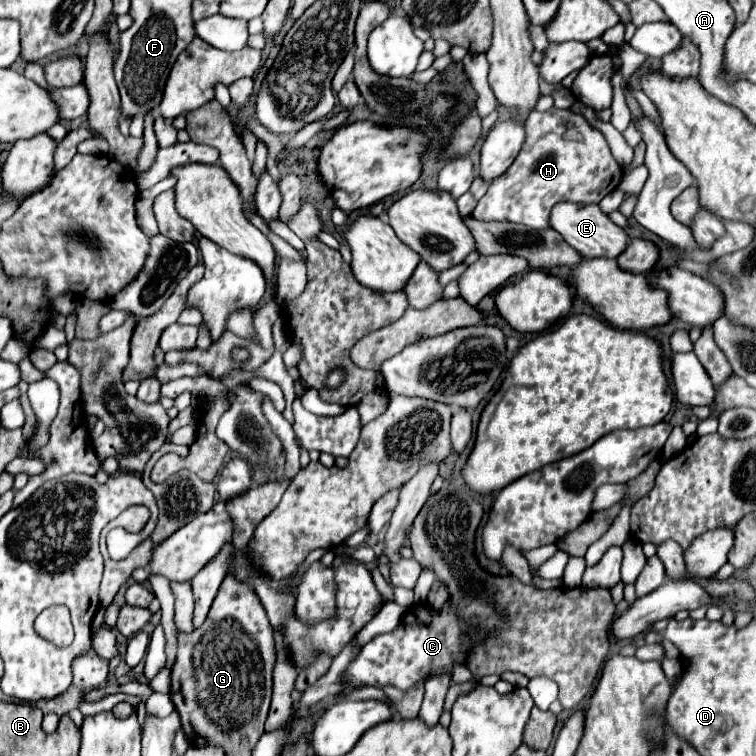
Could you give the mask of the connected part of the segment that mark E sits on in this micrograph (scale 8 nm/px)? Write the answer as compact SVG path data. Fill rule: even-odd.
M557 204L551 212L551 228L557 230L583 258L617 258L629 244L625 228L617 226L597 204Z

